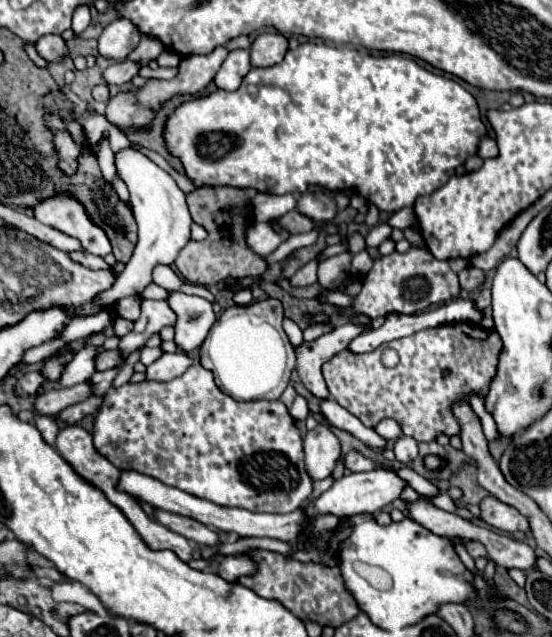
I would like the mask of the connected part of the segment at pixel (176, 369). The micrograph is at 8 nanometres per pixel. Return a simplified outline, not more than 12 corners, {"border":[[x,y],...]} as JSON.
{"border":[[165,352],[147,366],[147,380],[181,376],[193,360],[185,352]]}

